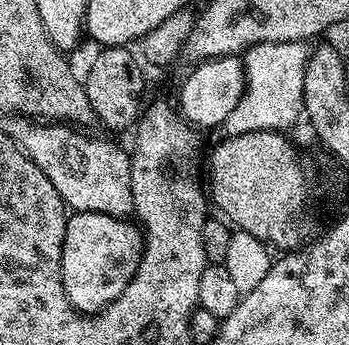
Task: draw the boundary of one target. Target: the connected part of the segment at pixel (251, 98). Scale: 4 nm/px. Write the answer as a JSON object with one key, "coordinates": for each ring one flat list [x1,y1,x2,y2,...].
{"coordinates":[[261,41,244,54,246,66,246,89,236,109,228,115,224,129,227,134,247,133,248,131,289,130,289,125,300,117,302,92,304,91,304,67,308,56,305,41,293,43,272,43]]}

